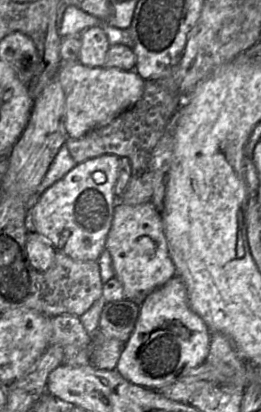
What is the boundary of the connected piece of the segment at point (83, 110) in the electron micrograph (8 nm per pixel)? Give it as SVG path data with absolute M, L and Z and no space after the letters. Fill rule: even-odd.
M61 59L57 78L65 94L65 128L68 138L81 138L89 131L110 123L122 112L130 109L142 97L144 81L135 70L121 70L114 67L89 67L79 61L64 62Z

